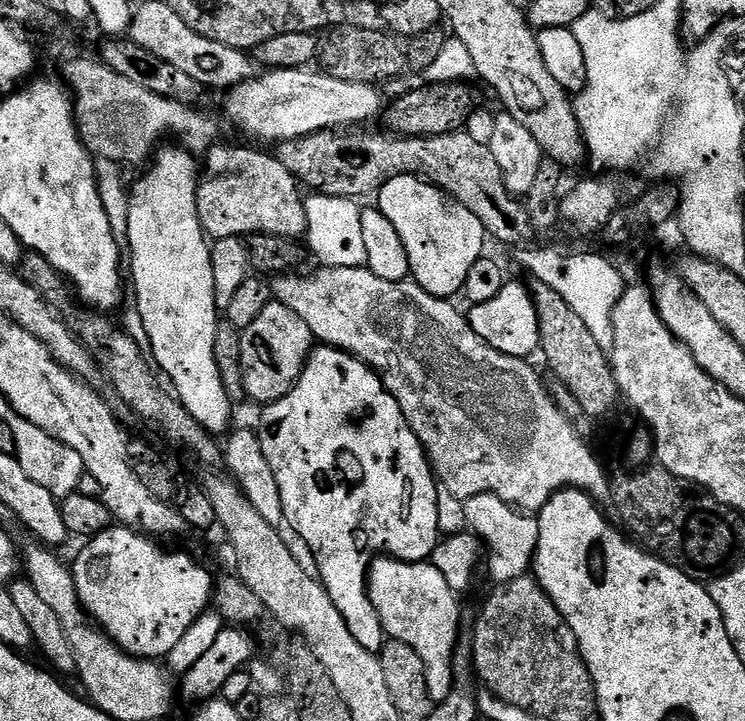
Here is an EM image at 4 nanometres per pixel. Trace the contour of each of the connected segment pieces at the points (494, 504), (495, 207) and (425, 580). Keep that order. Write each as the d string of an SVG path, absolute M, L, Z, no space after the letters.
M491 492L463 501L464 516L468 519L467 527L480 537L486 549L486 568L496 584L505 584L514 578L529 575L536 558L538 546L538 519L525 514L502 502L502 498Z
M325 130L309 136L299 136L293 140L285 140L279 145L278 155L282 166L290 170L290 174L305 189L322 196L346 196L361 198L379 193L380 187L390 178L413 176L425 180L435 188L440 188L445 194L457 200L478 222L482 222L485 233L504 244L524 244L533 239L530 224L530 214L525 208L523 199L514 197L506 190L506 182L502 178L502 170L498 170L498 162L488 149L483 139L475 140L468 130L442 134L441 136L397 136L380 132L364 132L368 130Z
M376 558L371 563L371 569L367 578L368 594L372 600L374 607L378 610L378 618L382 618L382 626L384 627L385 637L397 640L398 642L406 642L406 646L410 646L414 650L414 654L418 654L418 658L422 658L422 662L426 666L427 689L430 692L430 698L433 703L440 703L454 691L454 669L452 666L452 657L456 655L458 642L456 639L460 636L460 604L458 594L454 590L450 590L449 584L446 583L446 578L442 578L441 572L431 564L431 562L421 562L419 564L411 564L405 560L393 560L391 558Z

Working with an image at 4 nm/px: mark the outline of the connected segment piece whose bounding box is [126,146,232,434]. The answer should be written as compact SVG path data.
M161 147L151 157L147 165L148 173L137 182L137 192L131 193L128 202L126 252L127 255L128 252L132 255L132 284L136 287L134 307L142 314L142 322L146 326L151 359L165 377L168 375L176 383L174 392L180 403L208 433L227 433L228 423L232 420L232 400L228 397L231 396L230 389L224 385L214 352L218 309L214 298L212 249L202 230L196 209L198 160L183 147L175 147Z

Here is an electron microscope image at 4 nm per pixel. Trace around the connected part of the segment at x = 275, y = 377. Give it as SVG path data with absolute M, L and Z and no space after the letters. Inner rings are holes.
M271 302L262 310L262 314L254 319L252 325L243 329L240 337L240 370L242 373L242 392L245 392L252 400L257 400L260 406L267 406L280 400L296 385L297 378L302 374L308 357L312 355L314 337L310 326L294 310L286 306Z

